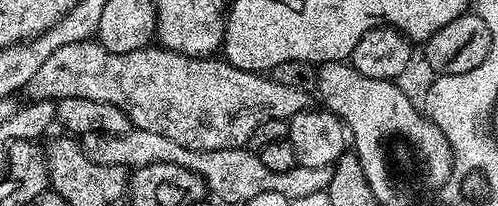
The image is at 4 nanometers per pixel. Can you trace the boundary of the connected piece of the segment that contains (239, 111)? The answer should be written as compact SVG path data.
M92 39L59 46L59 50L55 50L51 58L47 58L43 66L39 66L39 74L31 78L27 92L30 92L29 96L33 100L56 102L63 98L95 98L95 102L111 102L111 106L119 106L119 110L127 114L134 129L155 131L156 134L163 134L195 151L244 148L248 145L251 134L255 134L255 126L259 126L264 120L290 121L295 114L310 107L310 93L306 89L279 86L279 82L268 75L239 70L224 58L181 56L178 52L169 52L160 46L115 54Z

